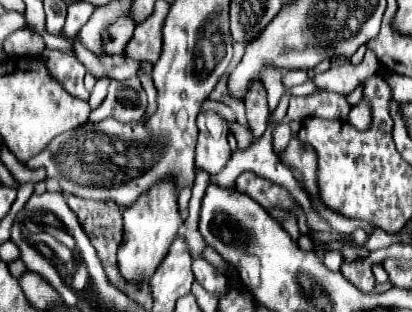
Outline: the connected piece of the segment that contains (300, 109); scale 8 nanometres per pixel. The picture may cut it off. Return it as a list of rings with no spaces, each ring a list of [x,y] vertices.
[[[323,89],[311,93],[307,97],[291,97],[287,117],[291,121],[299,121],[299,123],[309,117],[315,117],[315,115],[345,121],[353,109],[347,99],[349,99],[349,95],[335,93],[335,91],[323,91]]]

